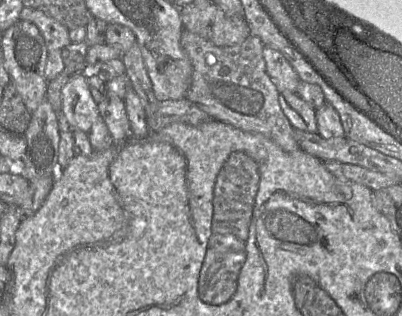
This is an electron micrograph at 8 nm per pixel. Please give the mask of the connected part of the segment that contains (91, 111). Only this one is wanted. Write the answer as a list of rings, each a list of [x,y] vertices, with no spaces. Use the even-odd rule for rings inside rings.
[[[80,74],[69,80],[62,88],[61,94],[63,127],[72,130],[79,129],[88,134],[100,113],[85,75]]]

